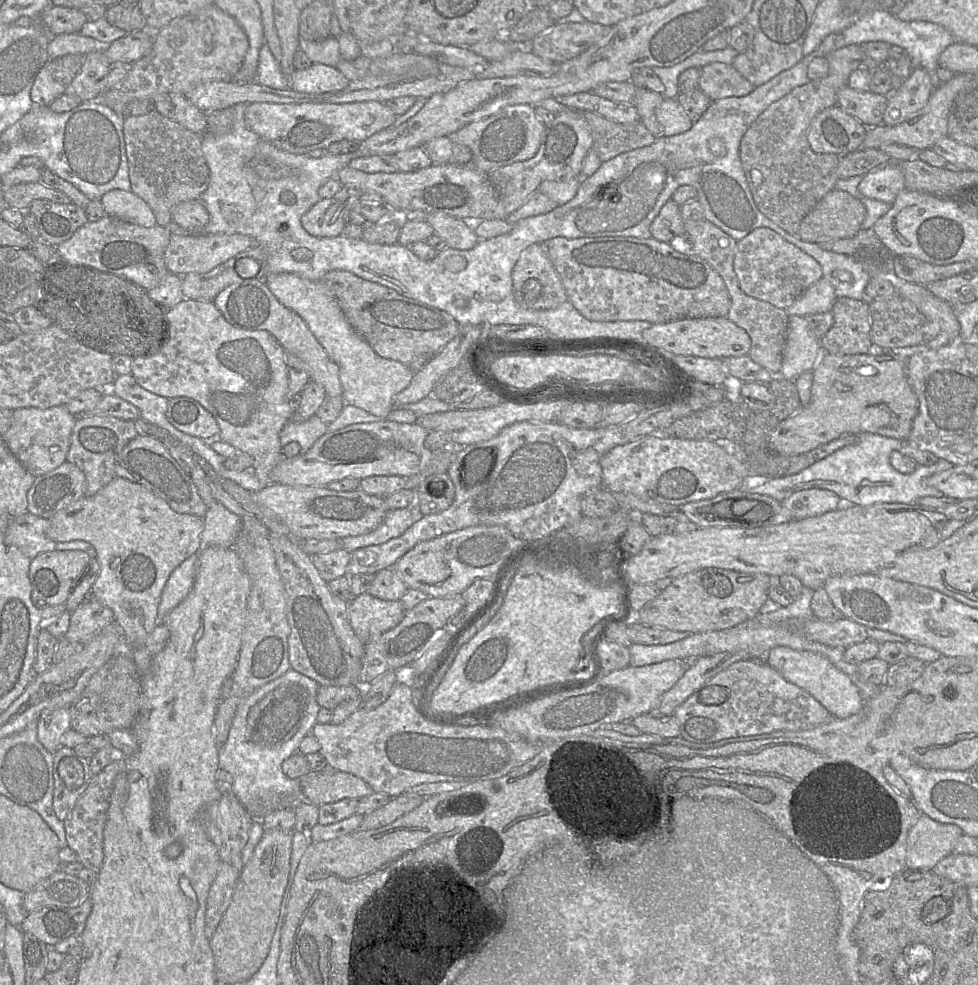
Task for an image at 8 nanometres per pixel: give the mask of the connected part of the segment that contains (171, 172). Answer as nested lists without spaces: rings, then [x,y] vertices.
[[[155,107],[146,114],[128,115],[123,118],[123,134],[131,191],[151,208],[157,226],[168,227],[172,222],[172,208],[184,201],[199,200],[209,184],[209,168],[201,147],[202,135],[163,116]]]

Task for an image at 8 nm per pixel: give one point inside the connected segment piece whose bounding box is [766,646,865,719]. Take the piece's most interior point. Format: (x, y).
(835, 690)

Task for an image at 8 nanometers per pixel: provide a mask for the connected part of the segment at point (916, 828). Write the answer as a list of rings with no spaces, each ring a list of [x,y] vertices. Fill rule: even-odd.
[[[921,814],[908,833],[906,867],[932,870],[941,859],[953,853],[962,835],[960,827]]]

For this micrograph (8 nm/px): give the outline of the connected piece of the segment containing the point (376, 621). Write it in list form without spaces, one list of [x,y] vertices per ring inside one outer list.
[[[368,592],[355,596],[348,603],[348,620],[363,642],[395,627],[403,615],[401,600],[382,600]]]

